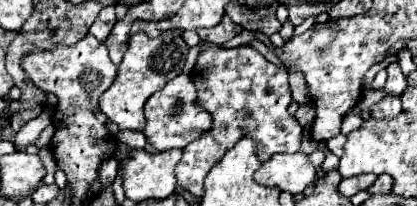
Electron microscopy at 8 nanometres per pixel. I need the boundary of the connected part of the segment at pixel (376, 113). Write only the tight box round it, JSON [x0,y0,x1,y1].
[371,94,401,118]

